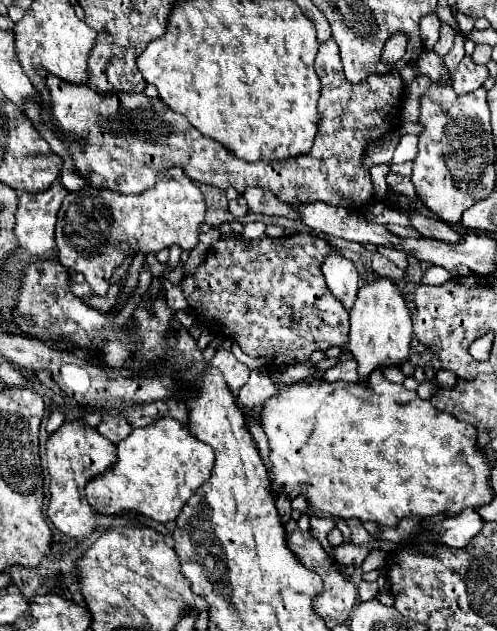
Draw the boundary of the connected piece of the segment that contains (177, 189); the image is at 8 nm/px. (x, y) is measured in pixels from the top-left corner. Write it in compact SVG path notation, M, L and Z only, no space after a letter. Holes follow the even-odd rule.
M184 169L166 171L168 179L140 195L120 195L108 189L82 189L68 193L58 211L56 247L64 267L86 277L96 295L106 295L114 269L124 261L130 249L134 253L158 253L170 245L194 249L198 245L198 225L204 221L204 195L196 183L184 175ZM106 233L106 239L104 239Z

